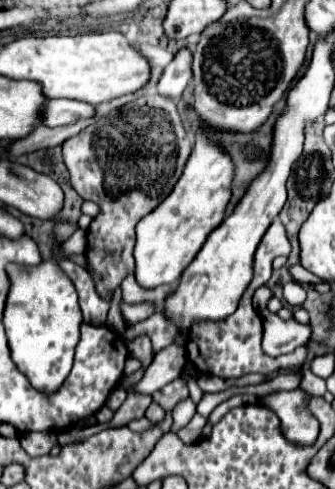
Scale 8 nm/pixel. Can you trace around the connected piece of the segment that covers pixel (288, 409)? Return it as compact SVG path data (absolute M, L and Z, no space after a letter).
M303 389L271 393L261 403L273 409L281 419L281 429L285 437L299 445L313 445L319 435L319 421L309 411L311 395Z

